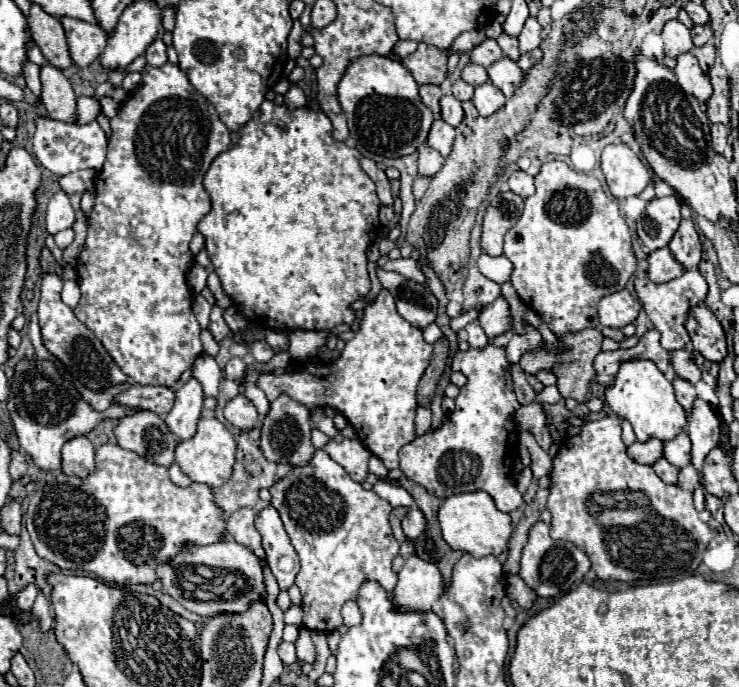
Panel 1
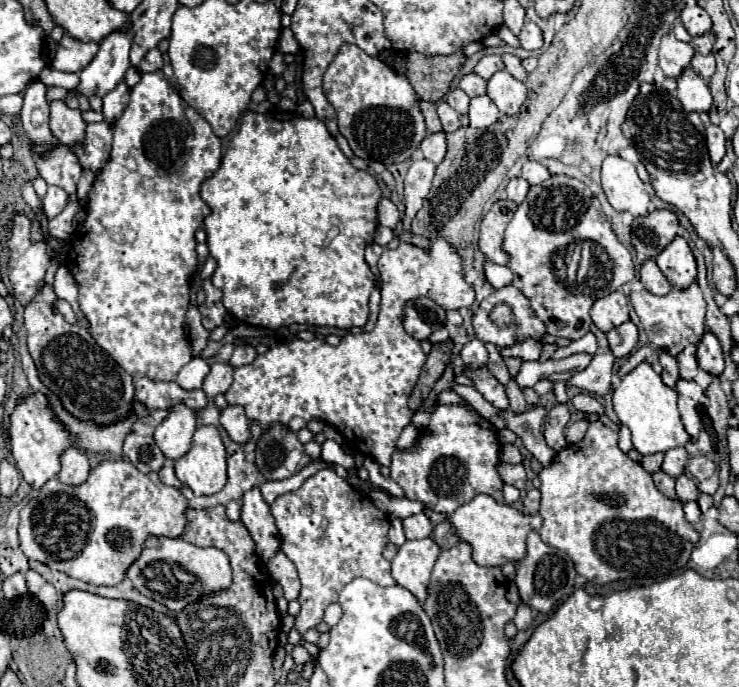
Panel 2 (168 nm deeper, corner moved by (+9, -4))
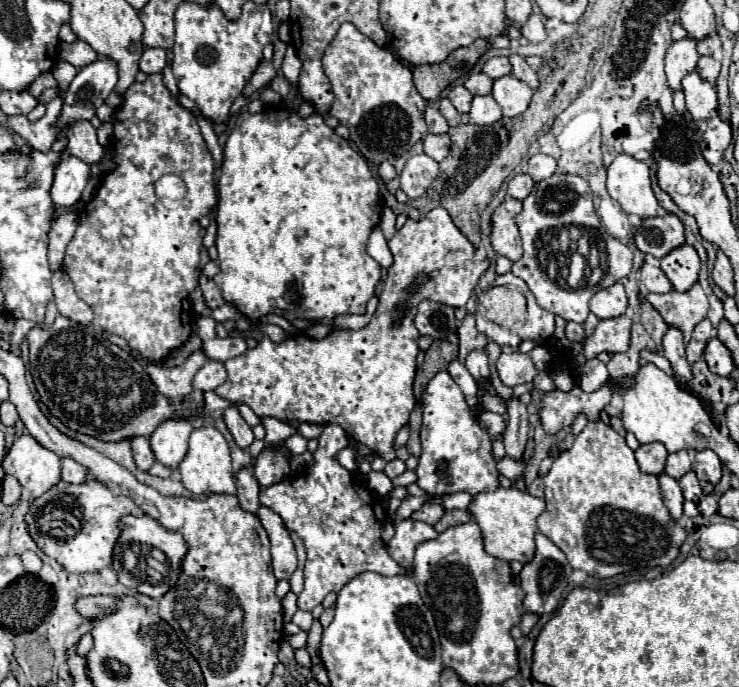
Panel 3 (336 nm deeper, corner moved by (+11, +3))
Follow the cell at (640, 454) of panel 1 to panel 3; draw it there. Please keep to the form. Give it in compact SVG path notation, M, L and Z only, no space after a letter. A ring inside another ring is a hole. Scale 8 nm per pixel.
M647 443L641 445L635 451L635 459L639 463L639 469L643 473L651 473L651 475L661 475L665 469L665 459L667 459L667 449L661 443Z

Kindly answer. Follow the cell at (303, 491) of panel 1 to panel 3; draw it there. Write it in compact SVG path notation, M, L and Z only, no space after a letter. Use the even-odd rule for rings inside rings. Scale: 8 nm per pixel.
M325 425L318 438L313 469L307 475L287 477L285 481L261 491L261 505L273 509L283 519L285 527L295 531L305 543L305 587L297 599L297 605L303 611L311 611L327 593L339 591L347 581L363 571L375 571L389 577L401 573L401 567L389 557L381 541L381 527L387 521L383 505L375 493L365 485L359 485L355 477L337 463L337 452L347 447L348 442L343 427Z

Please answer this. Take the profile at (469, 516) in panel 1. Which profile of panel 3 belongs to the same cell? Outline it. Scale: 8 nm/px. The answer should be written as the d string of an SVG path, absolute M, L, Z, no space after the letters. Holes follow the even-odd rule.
M517 487L511 489L495 489L491 493L477 493L467 511L471 513L471 519L477 521L483 541L485 541L485 551L497 559L503 561L521 561L527 563L531 561L535 553L535 543L533 535L537 531L537 517L543 513L545 501L537 499L525 491L519 491Z

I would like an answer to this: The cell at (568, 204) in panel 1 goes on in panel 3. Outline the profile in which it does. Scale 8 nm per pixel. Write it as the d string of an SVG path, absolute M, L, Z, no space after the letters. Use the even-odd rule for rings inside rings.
M553 175L533 185L531 193L523 199L523 211L515 217L515 225L523 241L523 257L513 263L511 273L527 283L539 307L563 317L565 321L585 323L589 315L589 299L623 279L631 271L633 253L619 239L611 237L595 213L589 183L577 175ZM577 229L577 251L585 257L585 275L577 289L567 285L567 253L559 245L559 237Z

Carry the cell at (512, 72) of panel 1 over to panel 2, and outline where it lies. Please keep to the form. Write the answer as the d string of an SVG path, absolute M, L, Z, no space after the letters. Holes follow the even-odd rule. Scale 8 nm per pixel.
M501 70L487 82L487 96L497 104L497 108L511 116L517 114L527 98L527 86L513 78L509 72Z

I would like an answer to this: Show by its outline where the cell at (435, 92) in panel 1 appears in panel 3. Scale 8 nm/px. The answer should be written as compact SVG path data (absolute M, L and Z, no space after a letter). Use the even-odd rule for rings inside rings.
M427 105L425 109L425 121L427 121L427 129L429 133L447 133L449 125L445 121L445 117L439 113L439 109L435 105Z

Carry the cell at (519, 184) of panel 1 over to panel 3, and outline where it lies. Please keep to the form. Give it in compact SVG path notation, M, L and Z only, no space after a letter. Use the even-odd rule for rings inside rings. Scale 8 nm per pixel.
M515 175L511 181L509 181L509 185L507 185L507 195L511 195L513 199L525 199L527 195L529 195L529 191L531 191L531 187L533 187L533 179L529 177L529 175Z

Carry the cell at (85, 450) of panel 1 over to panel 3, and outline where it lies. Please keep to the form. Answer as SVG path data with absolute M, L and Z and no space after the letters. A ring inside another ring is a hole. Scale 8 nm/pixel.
M71 457L61 459L61 479L67 483L83 483L87 479L87 469Z

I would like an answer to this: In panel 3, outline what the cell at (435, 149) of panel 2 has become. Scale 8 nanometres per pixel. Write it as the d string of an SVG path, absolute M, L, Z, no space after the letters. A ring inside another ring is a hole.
M443 133L443 135L425 135L423 137L423 147L425 147L425 153L429 155L429 157L433 157L435 161L441 161L441 159L445 159L447 157L447 153L449 153L449 135L447 133Z

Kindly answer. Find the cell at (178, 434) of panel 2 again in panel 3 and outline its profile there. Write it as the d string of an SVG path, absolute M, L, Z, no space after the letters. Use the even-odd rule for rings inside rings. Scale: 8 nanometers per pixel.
M181 417L165 419L151 435L151 449L157 461L175 469L187 453L187 441L191 431L193 431L193 423L189 419L181 419Z

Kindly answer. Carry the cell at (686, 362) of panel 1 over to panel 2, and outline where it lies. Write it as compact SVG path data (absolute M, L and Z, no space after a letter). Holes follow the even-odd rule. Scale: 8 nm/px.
M689 344L689 346L677 356L679 374L681 374L685 380L693 380L695 374L697 374L697 358L695 358L695 352L697 352L697 346L695 346L695 344Z

